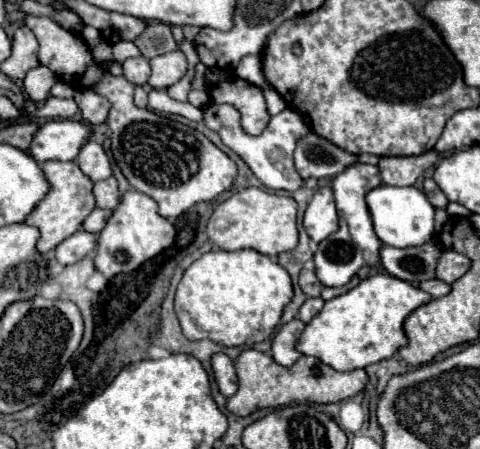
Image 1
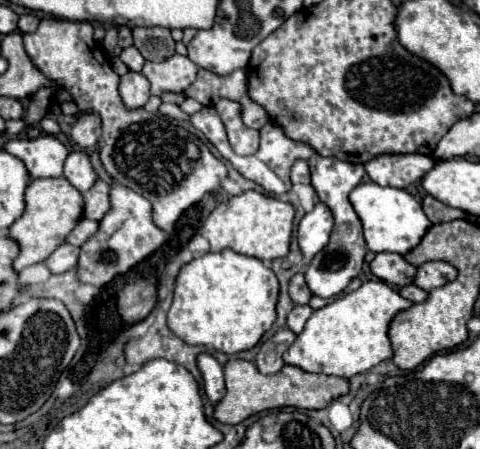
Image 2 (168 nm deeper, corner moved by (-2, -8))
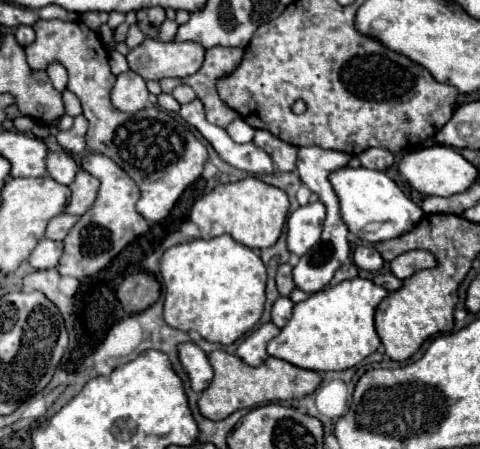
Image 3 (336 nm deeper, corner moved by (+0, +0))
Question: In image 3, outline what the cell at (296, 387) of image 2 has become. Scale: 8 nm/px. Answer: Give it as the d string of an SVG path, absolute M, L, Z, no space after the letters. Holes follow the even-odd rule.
M214 350L208 354L208 360L212 364L214 378L210 380L208 388L200 394L200 400L198 400L200 414L208 420L224 420L240 408L254 408L264 402L304 398L312 394L320 384L318 372L298 368L280 358L268 358L264 364L252 368L234 354L228 354L224 350Z

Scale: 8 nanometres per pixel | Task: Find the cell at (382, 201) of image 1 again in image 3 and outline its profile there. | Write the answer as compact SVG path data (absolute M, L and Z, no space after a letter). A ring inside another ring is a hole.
M344 166L328 176L338 200L340 200L340 218L346 228L356 234L364 242L382 242L396 238L408 230L412 230L420 218L424 216L422 208L418 208L398 186L380 170L370 170L364 166L352 168Z

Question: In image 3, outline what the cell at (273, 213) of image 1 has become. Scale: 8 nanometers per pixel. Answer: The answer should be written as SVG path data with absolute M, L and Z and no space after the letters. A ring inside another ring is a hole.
M246 176L244 180L238 182L218 184L212 192L196 200L190 210L190 220L200 228L204 240L220 234L230 234L236 242L248 248L262 250L278 240L286 222L286 214L288 214L288 196L284 190L270 186L260 178Z

